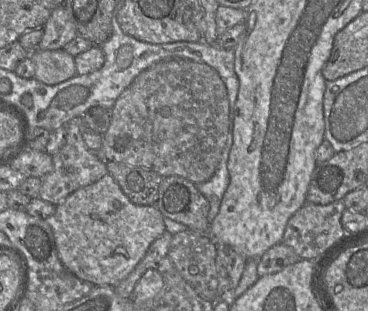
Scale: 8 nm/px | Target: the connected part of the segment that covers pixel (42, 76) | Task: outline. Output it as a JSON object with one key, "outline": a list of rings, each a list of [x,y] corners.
{"outline":[[[36,49],[29,56],[35,63],[34,78],[46,85],[56,85],[77,75],[74,56],[63,49]]]}

